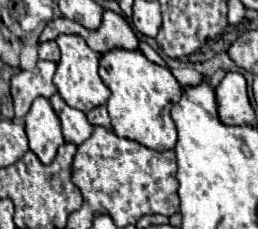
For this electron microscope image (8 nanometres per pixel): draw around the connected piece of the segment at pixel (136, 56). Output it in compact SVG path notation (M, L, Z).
M109 49L99 59L99 75L103 83L111 89L111 97L107 101L107 111L111 117L113 131L119 137L133 139L149 149L163 151L173 149L177 143L177 129L169 115L173 101L179 99L181 85L175 75L153 61L149 61L139 49Z

